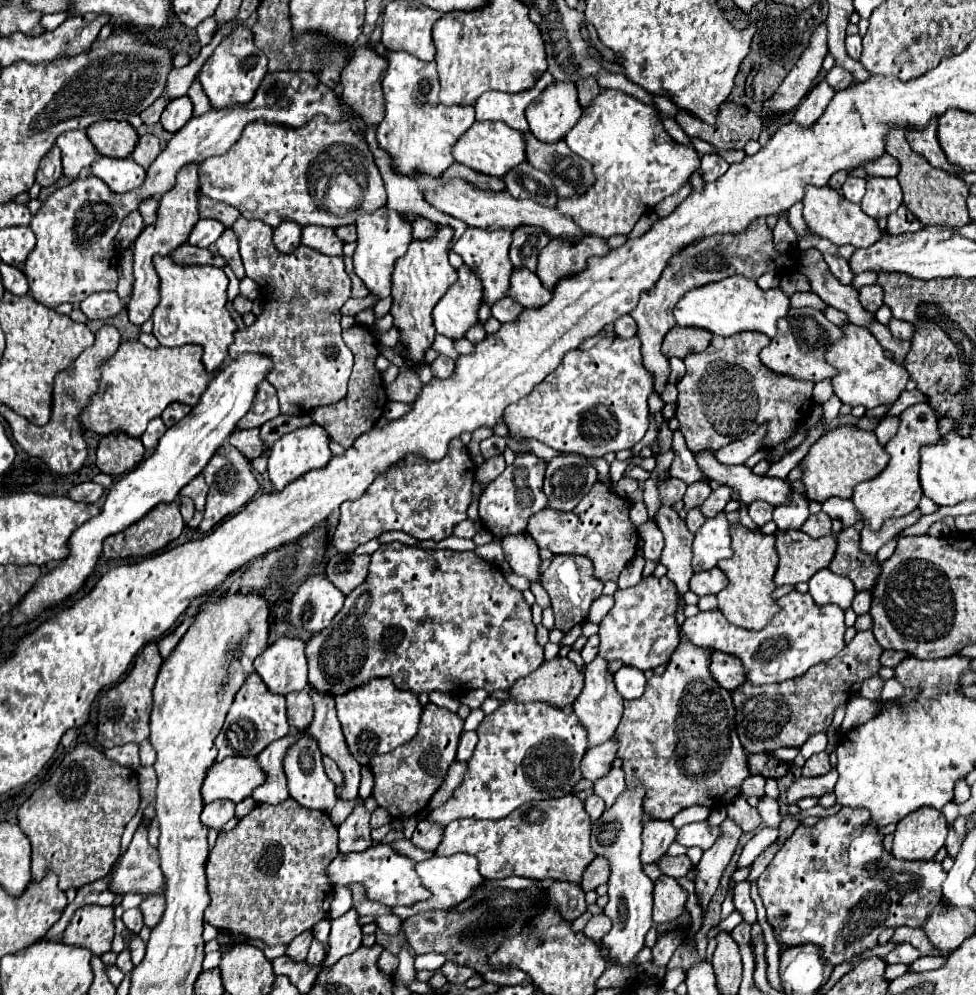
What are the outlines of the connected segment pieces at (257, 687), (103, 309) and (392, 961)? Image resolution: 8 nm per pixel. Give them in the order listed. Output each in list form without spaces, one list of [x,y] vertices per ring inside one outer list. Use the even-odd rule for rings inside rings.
[[[253,672],[253,676],[249,676],[245,684],[239,688],[239,692],[235,694],[235,700],[225,716],[223,730],[215,740],[219,750],[217,760],[223,760],[227,756],[257,756],[267,744],[287,734],[289,734],[289,724],[287,724],[285,696],[271,694],[269,688],[265,688],[261,676]]]
[[[97,292],[81,302],[81,310],[89,320],[107,320],[123,310],[123,302],[115,292]]]
[[[383,950],[381,958],[379,958],[379,968],[381,968],[381,972],[385,972],[385,974],[393,974],[393,972],[397,970],[397,964],[399,964],[397,956],[393,956],[391,952]]]

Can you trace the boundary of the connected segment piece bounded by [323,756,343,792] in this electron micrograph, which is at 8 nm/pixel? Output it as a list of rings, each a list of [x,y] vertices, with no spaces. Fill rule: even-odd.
[[[323,756],[323,764],[325,764],[325,772],[327,772],[329,780],[335,784],[335,788],[337,788],[337,792],[339,792],[339,790],[341,790],[341,780],[343,780],[343,776],[341,776],[337,764],[335,764],[331,758],[327,758],[327,756]]]

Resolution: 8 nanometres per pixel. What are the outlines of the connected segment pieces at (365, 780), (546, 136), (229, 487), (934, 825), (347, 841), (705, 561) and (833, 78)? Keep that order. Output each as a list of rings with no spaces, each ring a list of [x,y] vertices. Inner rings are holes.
[[[365,766],[361,767],[361,783],[359,787],[359,796],[362,799],[366,799],[372,793],[372,788],[374,785],[373,775],[369,769]]]
[[[553,82],[545,92],[529,104],[525,118],[533,136],[545,142],[565,138],[565,134],[577,124],[581,106],[577,102],[577,88],[573,82]]]
[[[223,444],[213,454],[209,464],[203,468],[203,476],[205,476],[205,482],[209,484],[209,496],[207,496],[207,506],[205,506],[203,522],[199,524],[201,532],[209,532],[225,516],[239,512],[239,508],[245,506],[257,494],[257,490],[259,490],[259,482],[255,480],[255,476],[251,472],[251,462],[237,448],[233,448],[229,444]]]
[[[919,808],[897,822],[893,856],[899,860],[929,860],[945,844],[949,824],[941,810]]]
[[[359,804],[351,816],[339,826],[338,849],[341,853],[365,852],[371,840],[371,826],[369,826],[369,812]]]
[[[719,512],[715,518],[709,518],[695,534],[693,540],[693,570],[703,572],[717,566],[719,560],[733,556],[729,524],[739,518],[739,512],[725,514]]]
[[[833,66],[833,68],[827,72],[825,80],[827,80],[835,90],[845,90],[845,88],[851,86],[851,74],[849,74],[847,70],[843,70],[841,66]]]

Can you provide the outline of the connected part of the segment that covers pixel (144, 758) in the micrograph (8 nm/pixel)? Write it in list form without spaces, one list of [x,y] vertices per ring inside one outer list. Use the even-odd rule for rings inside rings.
[[[145,740],[145,742],[139,744],[139,756],[141,756],[141,764],[143,766],[153,766],[155,752],[153,752],[153,746],[149,744],[149,740]]]

